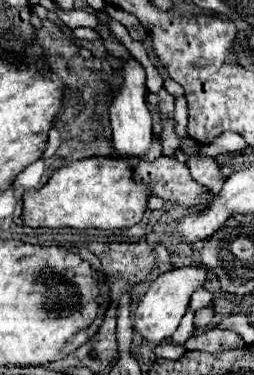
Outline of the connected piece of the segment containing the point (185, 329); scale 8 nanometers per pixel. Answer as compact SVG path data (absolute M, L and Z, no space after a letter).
M186 311L186 315L182 317L176 333L172 335L172 343L178 343L178 345L184 345L192 335L194 335L194 325L192 325L192 317L194 317L194 311Z

